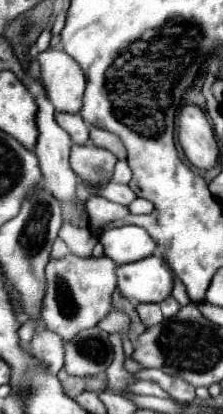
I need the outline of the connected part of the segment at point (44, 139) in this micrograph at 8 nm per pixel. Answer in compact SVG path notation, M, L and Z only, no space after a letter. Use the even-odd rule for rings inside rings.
M41 89L41 93L37 95L37 129L39 129L39 137L37 137L37 159L39 159L39 167L43 173L43 187L47 191L51 191L59 201L79 201L77 197L77 177L69 165L69 151L71 151L71 137L67 135L65 129L61 129L55 121L55 107L51 105L51 101L45 95L45 89Z

